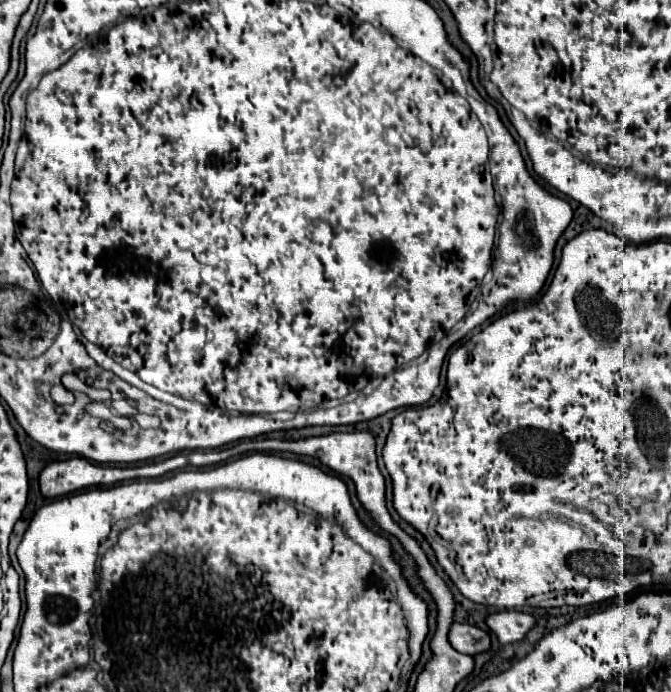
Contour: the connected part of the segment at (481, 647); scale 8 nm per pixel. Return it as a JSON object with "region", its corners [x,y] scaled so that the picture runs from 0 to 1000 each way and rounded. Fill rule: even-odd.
{"region":[[[675,900],[669,909],[669,929],[696,947],[708,947],[717,941],[726,941],[732,932],[732,923],[723,912],[696,903],[696,900]]]}

